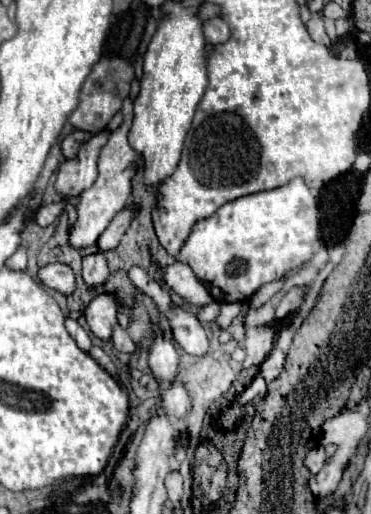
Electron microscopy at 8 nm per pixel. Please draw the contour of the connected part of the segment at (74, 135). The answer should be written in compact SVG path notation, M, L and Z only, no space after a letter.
M79 130L71 132L71 134L63 140L63 144L61 144L65 158L67 158L67 160L75 158L77 152L79 152L79 148L81 148L81 144L83 144L83 132L79 132Z

